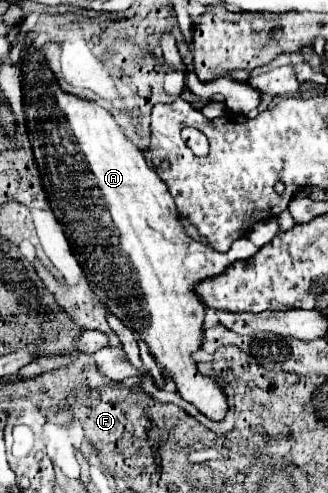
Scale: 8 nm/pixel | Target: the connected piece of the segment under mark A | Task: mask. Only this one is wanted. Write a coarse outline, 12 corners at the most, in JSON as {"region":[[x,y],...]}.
{"region":[[22,77],[50,205],[90,287],[208,419],[194,285],[254,257],[182,231],[112,113]]}

